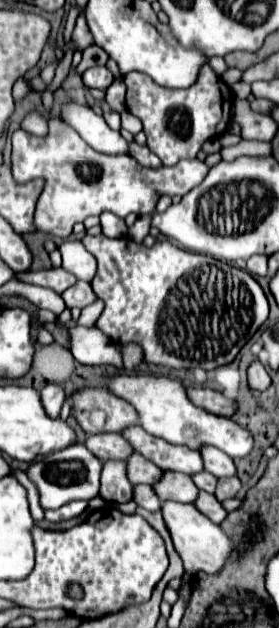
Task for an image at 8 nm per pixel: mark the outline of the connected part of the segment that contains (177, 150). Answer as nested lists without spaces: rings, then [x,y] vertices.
[[[208,63],[200,67],[196,81],[190,87],[186,87],[186,89],[162,87],[162,85],[154,83],[146,73],[140,73],[140,71],[128,73],[124,77],[124,81],[126,81],[126,87],[128,87],[128,91],[126,91],[126,109],[144,123],[148,149],[154,155],[158,155],[162,165],[166,165],[166,167],[176,165],[180,159],[194,159],[206,139],[222,135],[226,131],[226,127],[228,127],[230,109],[232,109],[232,93],[230,93],[230,89],[222,83],[222,79],[214,73],[214,69]]]

